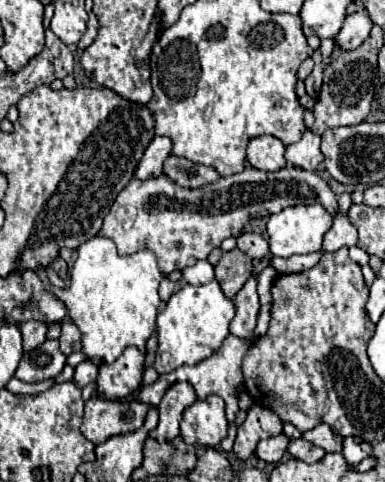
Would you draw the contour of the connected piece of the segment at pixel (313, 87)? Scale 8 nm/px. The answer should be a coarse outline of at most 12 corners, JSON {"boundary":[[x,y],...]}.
{"boundary":[[321,51],[313,53],[315,67],[305,79],[307,95],[317,97],[321,89]]}

